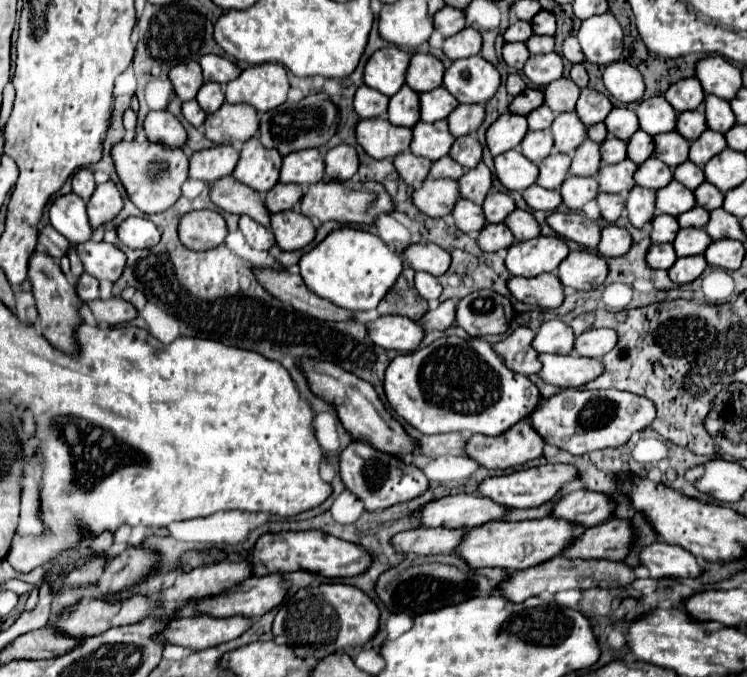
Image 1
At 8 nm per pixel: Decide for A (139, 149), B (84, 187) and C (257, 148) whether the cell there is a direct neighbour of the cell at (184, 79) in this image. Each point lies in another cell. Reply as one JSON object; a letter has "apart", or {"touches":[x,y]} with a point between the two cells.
{"A":"apart","B":"apart","C":"apart"}

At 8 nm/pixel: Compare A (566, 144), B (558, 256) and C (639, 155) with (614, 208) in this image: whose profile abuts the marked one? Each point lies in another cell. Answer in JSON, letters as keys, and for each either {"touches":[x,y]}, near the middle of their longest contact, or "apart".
{"A":"apart","B":"apart","C":"apart"}

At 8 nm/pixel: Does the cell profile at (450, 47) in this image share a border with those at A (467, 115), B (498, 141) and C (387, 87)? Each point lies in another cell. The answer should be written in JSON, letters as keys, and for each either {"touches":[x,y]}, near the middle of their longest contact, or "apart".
{"A":"apart","B":"apart","C":"apart"}

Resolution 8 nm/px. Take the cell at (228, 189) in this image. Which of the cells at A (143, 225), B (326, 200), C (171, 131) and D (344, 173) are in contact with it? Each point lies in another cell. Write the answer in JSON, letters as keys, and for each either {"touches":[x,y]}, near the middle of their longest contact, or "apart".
{"A":"apart","B":"apart","C":"apart","D":"apart"}

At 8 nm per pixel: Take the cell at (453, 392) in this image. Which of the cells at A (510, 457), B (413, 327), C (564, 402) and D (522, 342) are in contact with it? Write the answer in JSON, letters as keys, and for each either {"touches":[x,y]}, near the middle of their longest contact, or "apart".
{"A":{"touches":[502,432]},"B":{"touches":[410,352]},"C":{"touches":[535,407]},"D":{"touches":[506,364]}}

